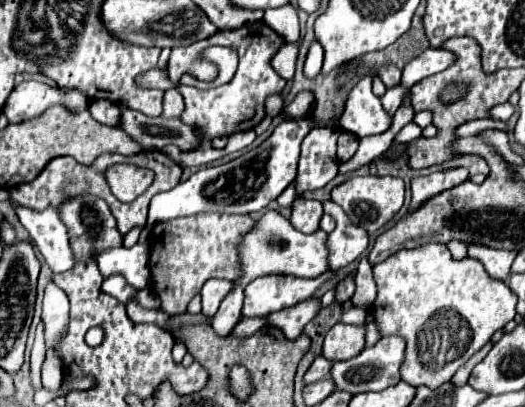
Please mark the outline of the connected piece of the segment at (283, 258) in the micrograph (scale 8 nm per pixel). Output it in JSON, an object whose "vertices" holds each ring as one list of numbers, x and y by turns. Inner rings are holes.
{"vertices":[[268,209,256,223,254,227,242,237,240,245,238,245,238,265,240,265,240,277,234,279,234,287,232,291,226,295,226,299,222,301,218,313,214,315,212,321,212,329,226,337,232,327,238,323,240,319,240,295,244,291,244,287,254,281,256,277,262,275,270,275,270,273,282,273,282,275,294,275,294,277,318,277,318,273,328,271,326,269,326,233,324,231,314,231,310,235,298,231,292,227,292,223,276,209]]}

